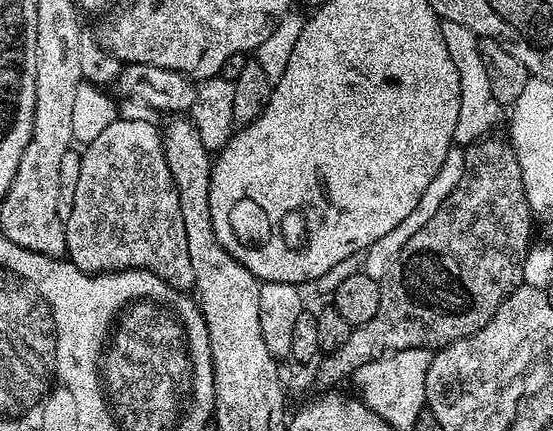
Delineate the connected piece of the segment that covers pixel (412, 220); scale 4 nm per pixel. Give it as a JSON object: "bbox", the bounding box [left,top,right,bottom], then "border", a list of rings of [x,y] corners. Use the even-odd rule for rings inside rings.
{"bbox":[364,20,503,280],"border":[[[441,20],[442,32],[444,33],[444,45],[448,45],[448,57],[452,57],[452,65],[456,65],[456,73],[460,73],[460,117],[456,121],[456,133],[454,134],[455,146],[448,149],[448,157],[444,157],[444,165],[440,165],[440,173],[436,173],[436,177],[432,177],[432,181],[428,184],[428,189],[424,189],[424,197],[420,197],[420,201],[416,201],[416,209],[412,209],[412,213],[408,213],[408,217],[404,217],[404,221],[400,221],[400,225],[396,225],[396,229],[392,229],[392,233],[384,233],[384,237],[380,237],[380,241],[376,241],[364,252],[364,270],[368,277],[381,280],[384,273],[388,273],[388,265],[392,265],[392,261],[396,261],[396,253],[400,253],[400,249],[404,249],[404,245],[408,245],[408,241],[412,241],[415,233],[420,233],[420,229],[424,229],[424,225],[428,225],[428,221],[432,221],[432,217],[436,217],[436,209],[440,209],[440,205],[444,205],[444,201],[448,197],[448,193],[452,193],[452,189],[456,189],[456,185],[460,185],[460,177],[464,173],[464,150],[470,144],[475,143],[477,139],[487,138],[491,134],[490,131],[498,123],[498,118],[503,118],[503,104],[496,101],[496,97],[492,97],[492,85],[488,85],[488,69],[484,65],[484,57],[482,56],[482,48],[477,35],[472,33],[472,29],[464,29],[464,25],[456,25],[456,21]]]}

